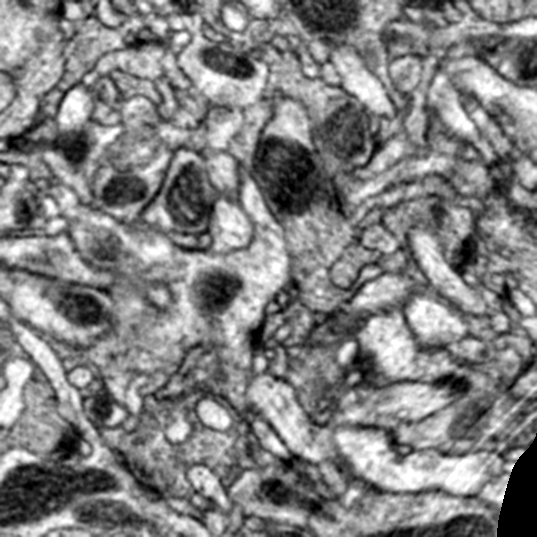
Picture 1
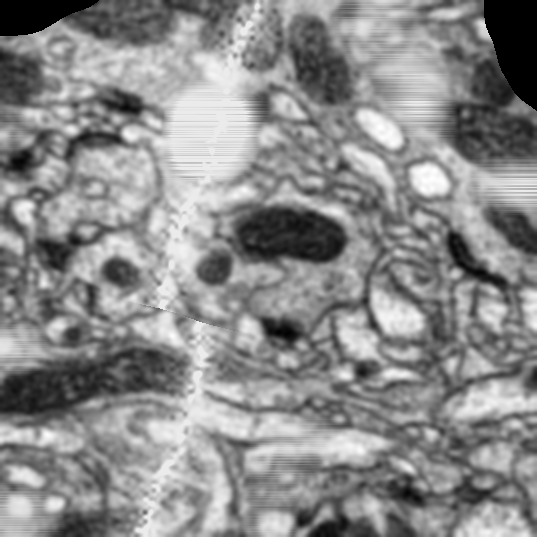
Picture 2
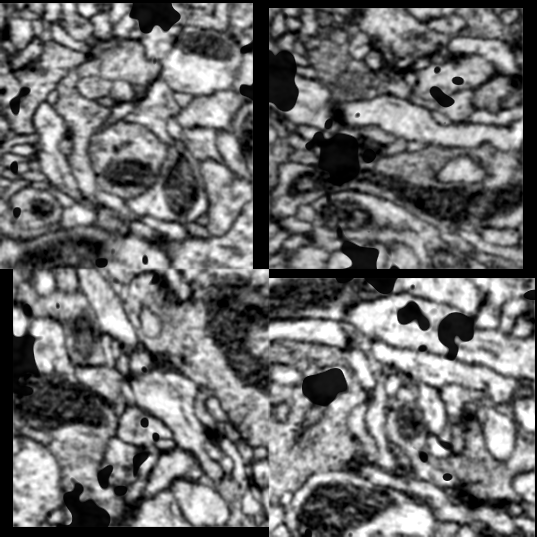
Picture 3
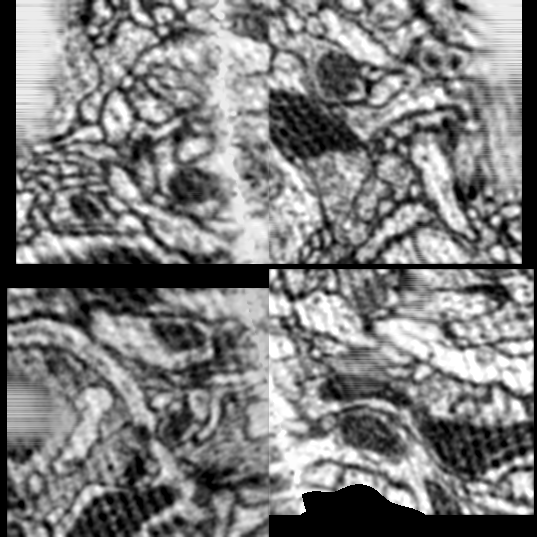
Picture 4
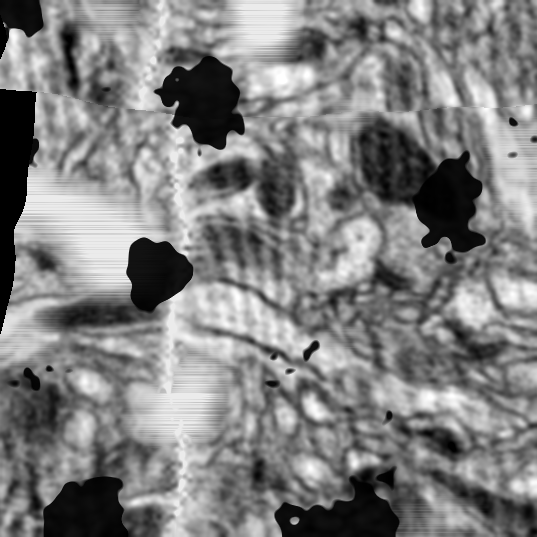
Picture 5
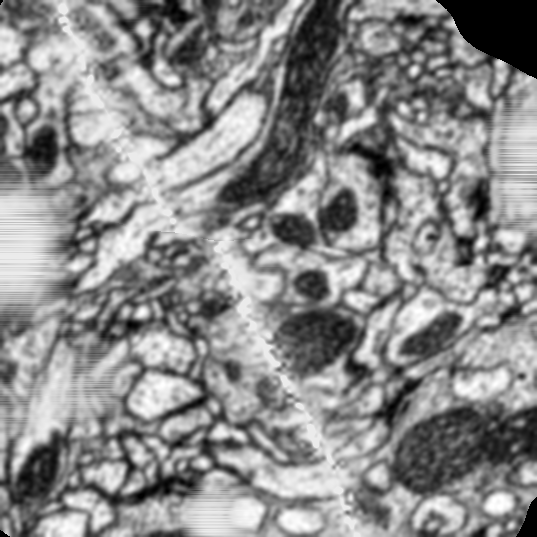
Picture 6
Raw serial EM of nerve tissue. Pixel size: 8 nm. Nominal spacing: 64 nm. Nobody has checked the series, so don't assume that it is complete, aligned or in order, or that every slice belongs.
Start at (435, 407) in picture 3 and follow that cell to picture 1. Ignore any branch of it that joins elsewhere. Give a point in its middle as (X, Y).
(219, 299)

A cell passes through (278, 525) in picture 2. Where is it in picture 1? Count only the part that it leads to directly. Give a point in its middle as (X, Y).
(203, 480)

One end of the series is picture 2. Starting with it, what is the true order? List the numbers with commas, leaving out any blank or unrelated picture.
2, 6, 5, 3, 4, 1

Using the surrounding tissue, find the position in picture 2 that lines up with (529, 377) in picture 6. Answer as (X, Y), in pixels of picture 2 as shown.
(165, 39)

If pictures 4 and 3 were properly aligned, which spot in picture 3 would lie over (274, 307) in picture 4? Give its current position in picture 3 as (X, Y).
(518, 363)

